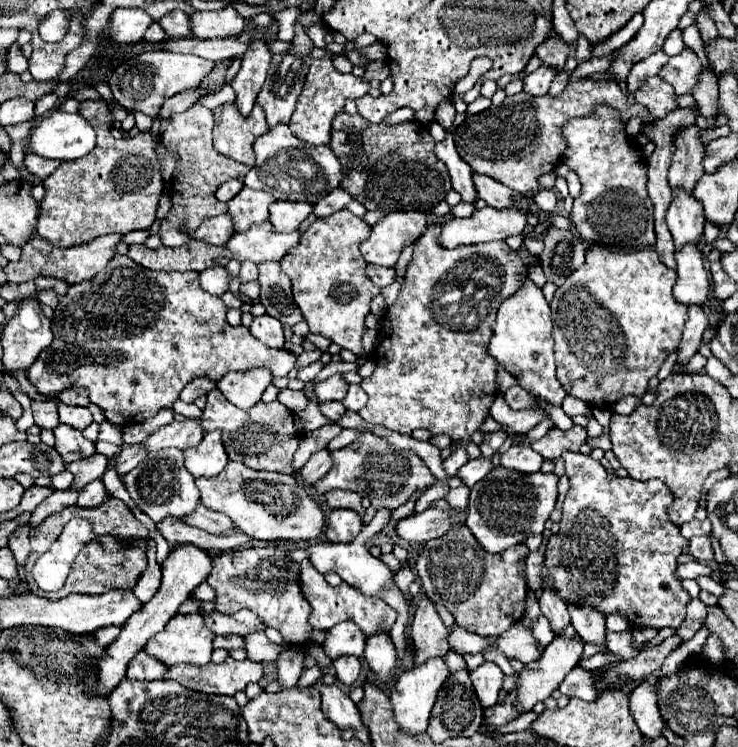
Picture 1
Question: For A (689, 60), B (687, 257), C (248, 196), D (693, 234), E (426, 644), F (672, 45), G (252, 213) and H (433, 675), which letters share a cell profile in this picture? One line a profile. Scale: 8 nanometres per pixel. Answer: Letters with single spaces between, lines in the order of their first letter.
A
B
C G
D
E
F
H

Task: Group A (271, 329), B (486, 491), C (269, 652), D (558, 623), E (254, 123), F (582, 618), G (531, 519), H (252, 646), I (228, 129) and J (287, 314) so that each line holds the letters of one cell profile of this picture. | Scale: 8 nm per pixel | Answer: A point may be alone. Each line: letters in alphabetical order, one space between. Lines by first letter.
A
B G
C H
D
E I
F
J

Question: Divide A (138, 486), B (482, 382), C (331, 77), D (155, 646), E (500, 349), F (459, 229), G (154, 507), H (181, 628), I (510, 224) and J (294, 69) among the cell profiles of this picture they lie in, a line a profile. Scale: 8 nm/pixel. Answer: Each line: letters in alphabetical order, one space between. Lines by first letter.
A G
B
C
D H
E
F I
J

